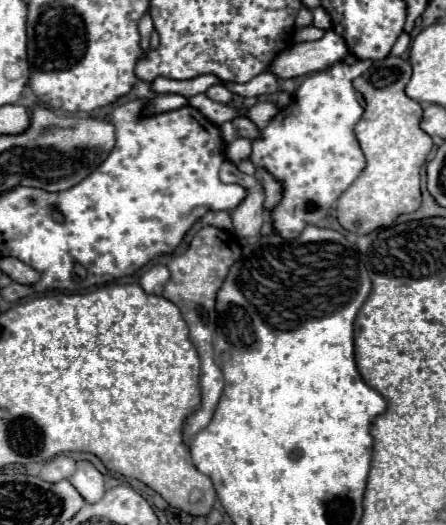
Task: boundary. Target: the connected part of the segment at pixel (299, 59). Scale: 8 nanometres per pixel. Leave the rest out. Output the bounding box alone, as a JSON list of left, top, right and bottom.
[270,29,348,79]

